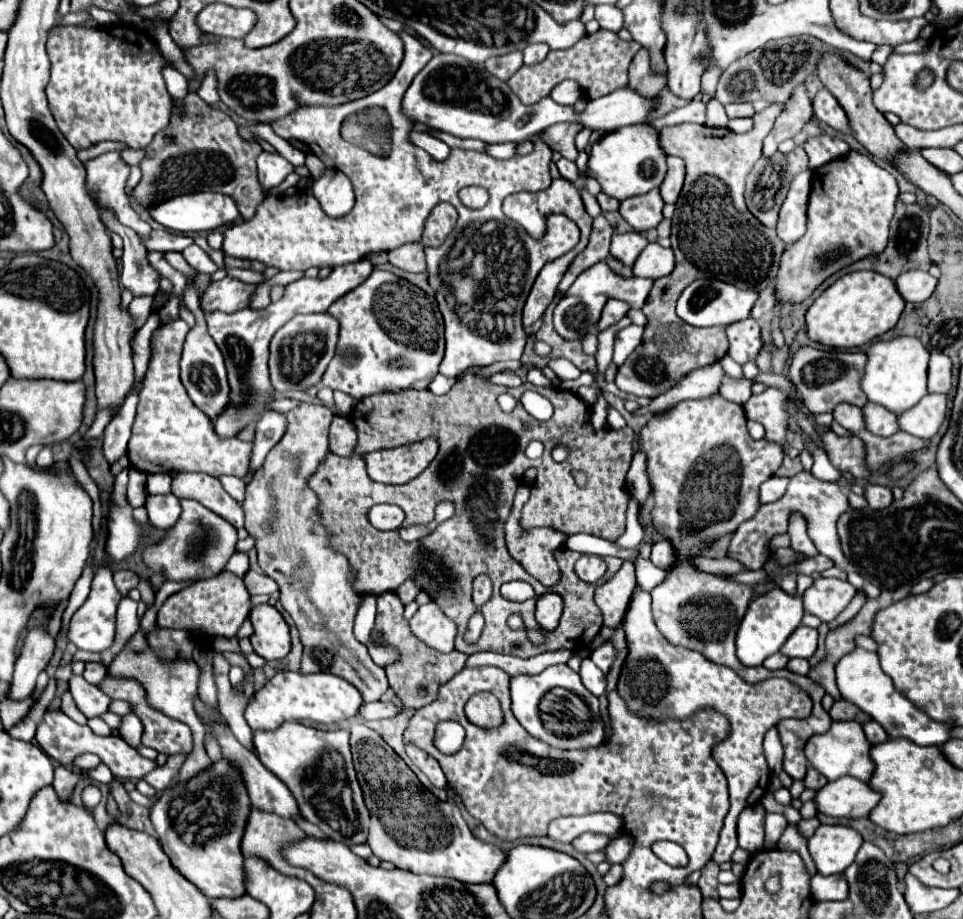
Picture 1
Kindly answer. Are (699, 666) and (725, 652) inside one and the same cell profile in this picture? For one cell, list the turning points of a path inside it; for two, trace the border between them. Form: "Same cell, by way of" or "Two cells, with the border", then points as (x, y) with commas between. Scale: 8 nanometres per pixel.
Two cells, with the border (669, 641), (673, 645), (699, 651), (709, 661), (717, 665), (730, 667), (741, 679), (751, 683)

